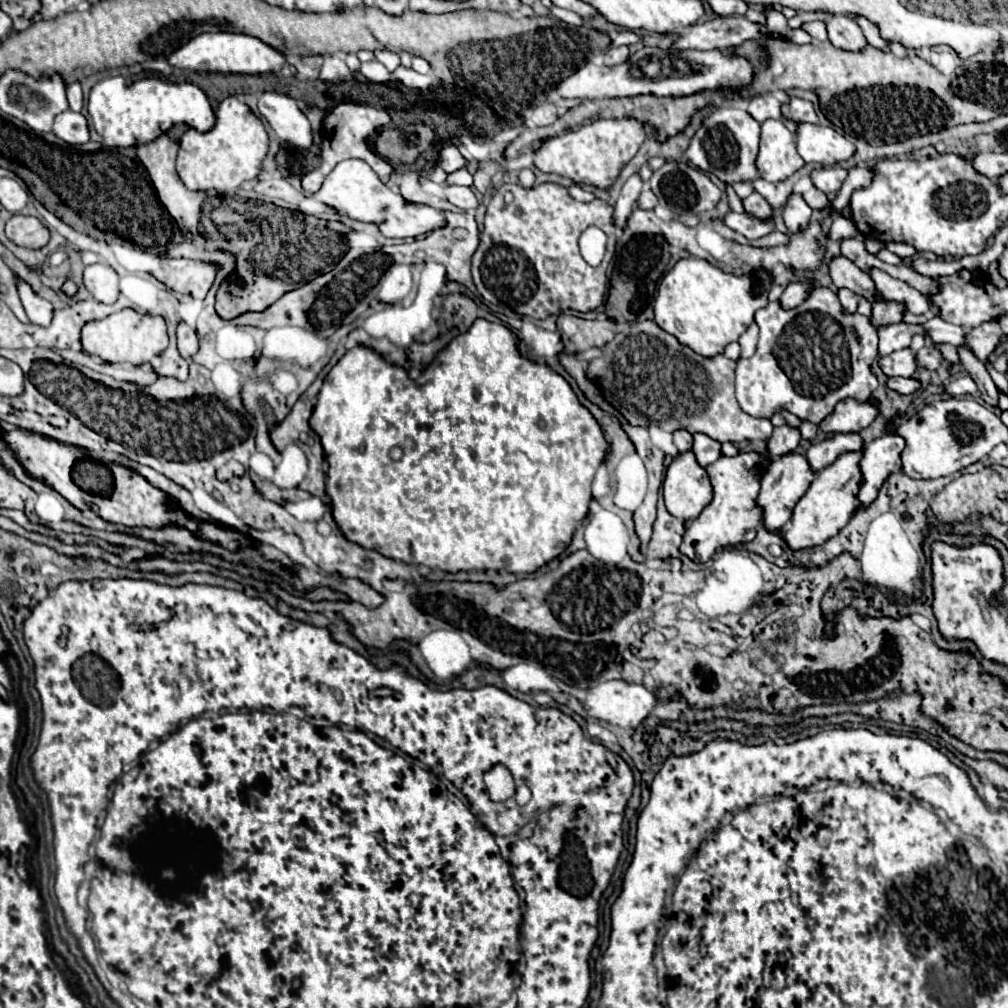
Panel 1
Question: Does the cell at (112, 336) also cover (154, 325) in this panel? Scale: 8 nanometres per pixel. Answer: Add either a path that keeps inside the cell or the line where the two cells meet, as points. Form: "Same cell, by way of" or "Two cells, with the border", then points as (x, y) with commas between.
Same cell, by way of (116, 335)

